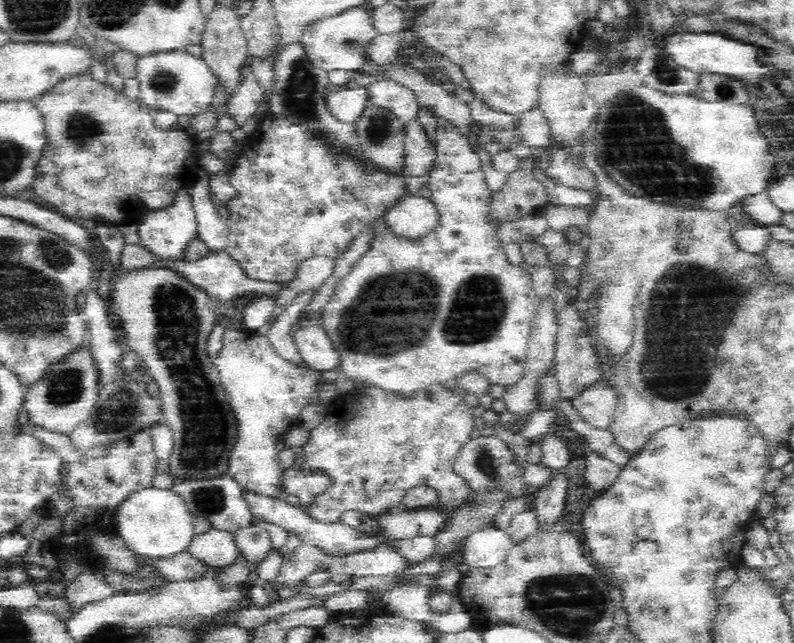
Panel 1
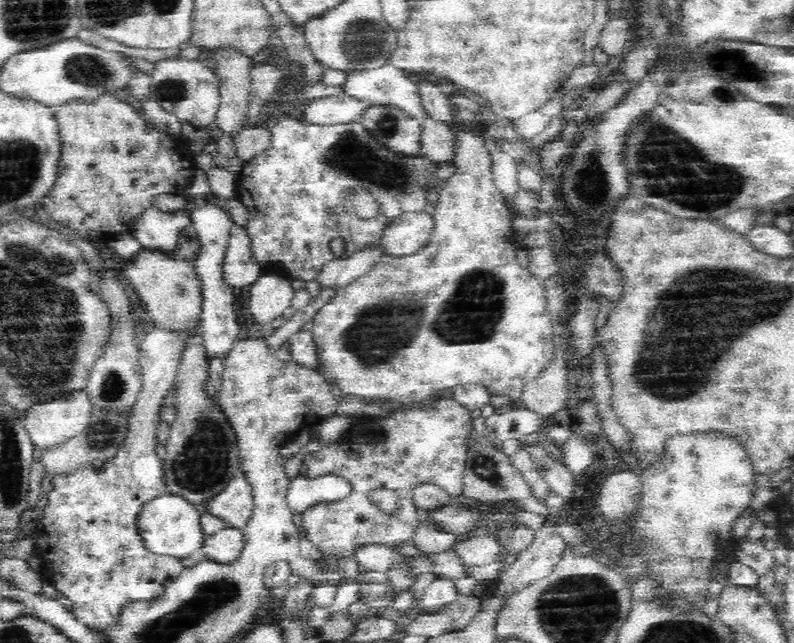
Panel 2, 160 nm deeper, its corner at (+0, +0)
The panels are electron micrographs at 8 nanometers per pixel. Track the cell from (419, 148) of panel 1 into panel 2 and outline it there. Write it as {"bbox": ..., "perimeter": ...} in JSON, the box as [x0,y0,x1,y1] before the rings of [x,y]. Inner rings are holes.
{"bbox":[420,117,454,165],"perimeter":[[[429,117],[422,123],[420,156],[434,165],[454,158],[454,133],[448,123],[440,123]]]}

